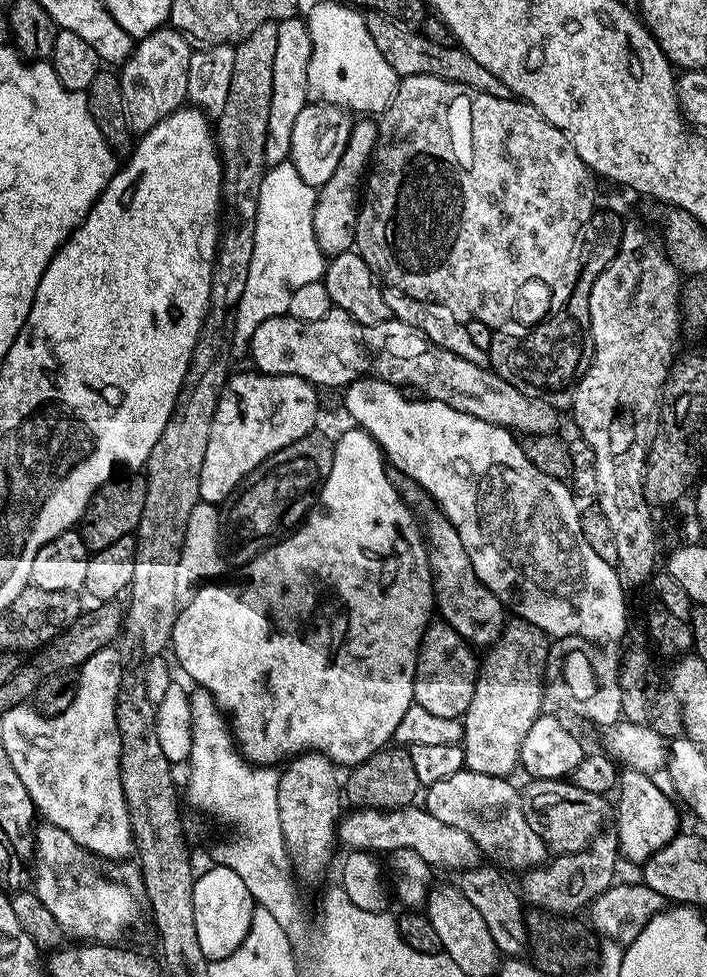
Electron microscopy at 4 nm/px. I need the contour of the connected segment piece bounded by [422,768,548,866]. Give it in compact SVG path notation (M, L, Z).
M463 768L456 774L450 775L449 778L439 779L438 782L427 785L423 796L422 807L424 811L433 814L438 822L461 830L471 838L479 851L483 853L484 851L503 852L506 856L526 860L532 866L541 865L547 859L548 849L545 843L542 842L538 834L535 834L534 830L530 829L529 823L525 820L523 795L521 791L516 790L510 784L507 777L478 774L477 771Z

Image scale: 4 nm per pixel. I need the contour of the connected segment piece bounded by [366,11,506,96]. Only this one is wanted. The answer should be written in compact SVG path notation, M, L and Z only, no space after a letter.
M369 11L366 16L368 26L368 39L382 50L382 58L394 66L397 77L406 76L433 76L485 92L491 96L505 95L506 89L486 66L474 62L470 54L466 54L459 46L438 46L424 37L423 31L417 30L413 25L405 24L403 20L396 20L392 16L384 16L381 12Z

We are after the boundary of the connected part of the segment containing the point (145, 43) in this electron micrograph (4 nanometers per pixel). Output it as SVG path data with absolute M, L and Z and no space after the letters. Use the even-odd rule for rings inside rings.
M171 26L154 30L154 34L144 36L133 47L118 75L121 90L130 94L126 100L126 108L130 113L130 120L132 116L134 127L140 128L139 130L150 129L185 103L193 51L192 45L185 42L182 33Z

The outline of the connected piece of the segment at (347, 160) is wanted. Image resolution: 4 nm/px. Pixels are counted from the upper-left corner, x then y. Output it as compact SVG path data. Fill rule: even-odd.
M360 118L348 130L348 141L344 147L342 158L330 178L318 189L314 196L310 224L311 235L318 242L325 257L331 258L349 251L356 243L356 226L358 223L358 209L362 204L362 185L366 180L366 173L370 168L373 152L376 151L376 133L378 124L372 118Z

